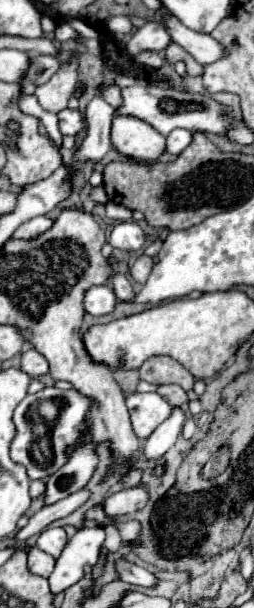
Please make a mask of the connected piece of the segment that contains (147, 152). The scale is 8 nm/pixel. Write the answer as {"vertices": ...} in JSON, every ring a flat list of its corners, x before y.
{"vertices":[[114,116,110,142,120,154,136,160,156,160,166,148,166,138,162,134,132,116]]}

